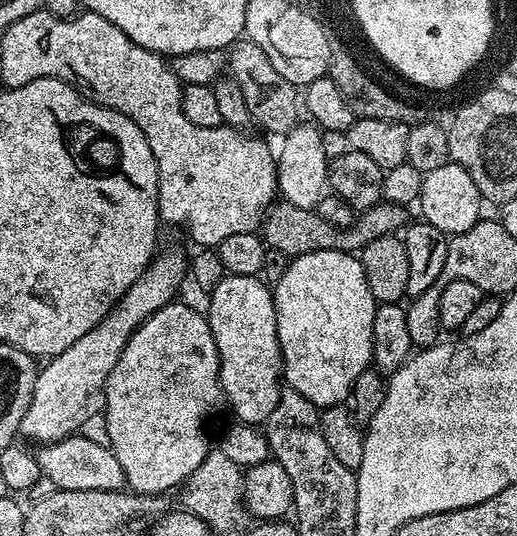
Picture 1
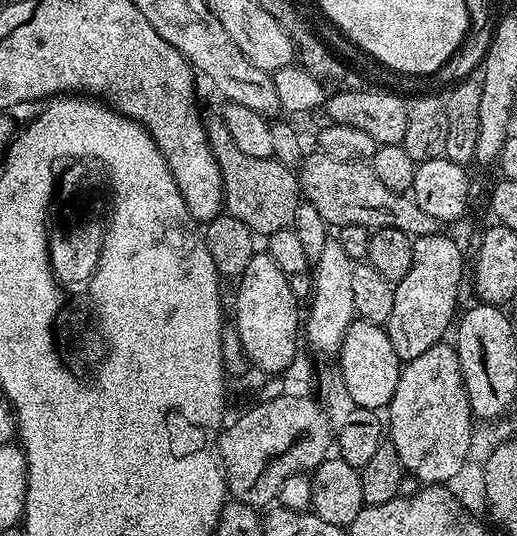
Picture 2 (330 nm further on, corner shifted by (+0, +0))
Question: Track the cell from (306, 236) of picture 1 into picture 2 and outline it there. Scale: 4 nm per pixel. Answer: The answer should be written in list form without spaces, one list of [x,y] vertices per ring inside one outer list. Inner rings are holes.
[[[223,119],[208,120],[208,145],[220,167],[224,183],[224,208],[227,215],[246,222],[246,226],[257,237],[266,238],[283,228],[291,228],[295,222],[295,211],[302,201],[302,189],[297,173],[276,159],[250,158],[242,154],[230,138]]]

